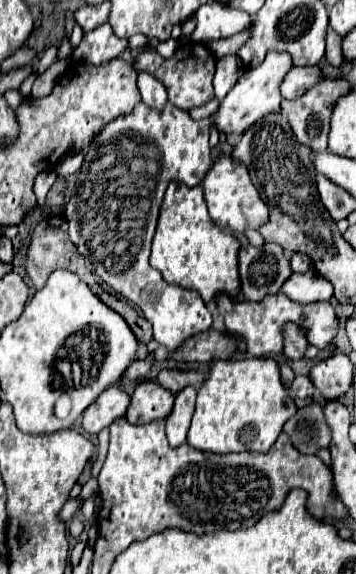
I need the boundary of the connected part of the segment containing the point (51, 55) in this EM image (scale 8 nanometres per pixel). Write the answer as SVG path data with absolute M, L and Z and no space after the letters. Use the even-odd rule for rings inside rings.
M53 46L47 49L41 58L35 63L34 70L38 74L42 74L51 64L57 60L58 46Z

